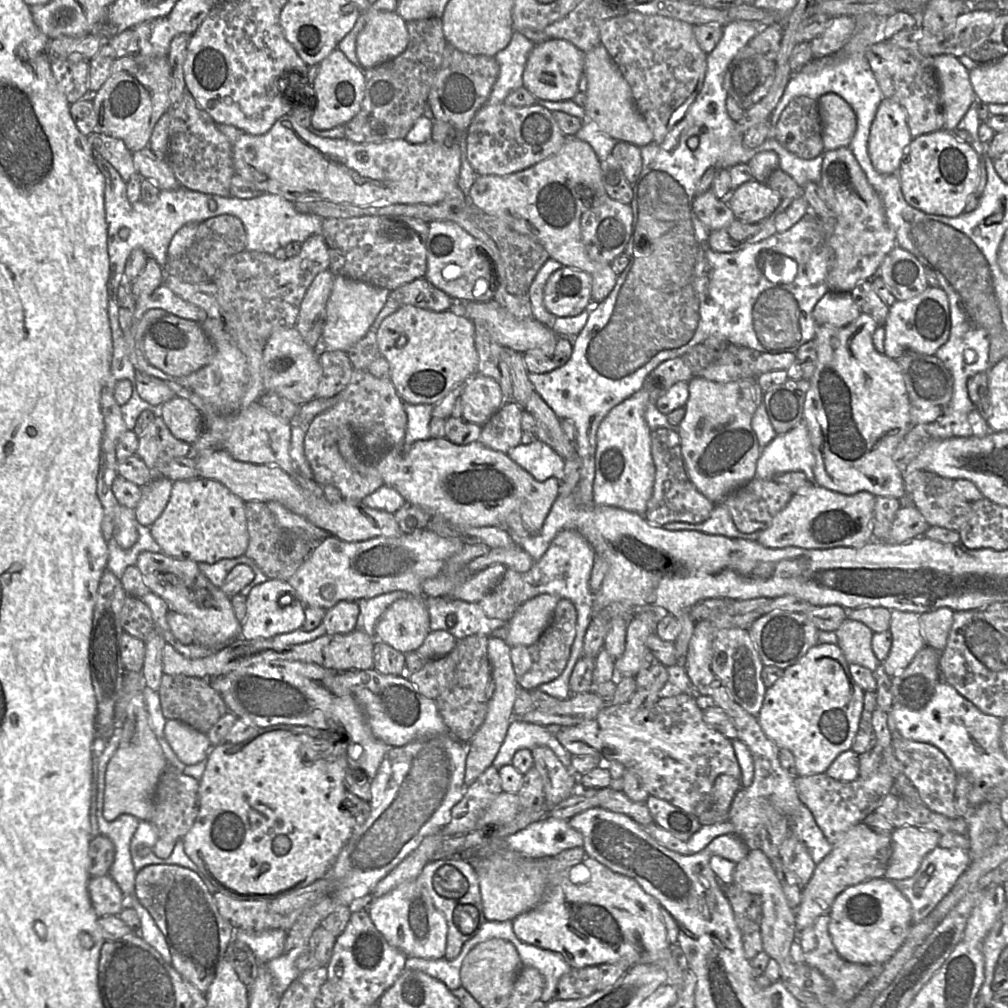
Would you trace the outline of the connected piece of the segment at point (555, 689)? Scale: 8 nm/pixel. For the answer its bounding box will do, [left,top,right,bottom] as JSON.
[518,530,595,700]

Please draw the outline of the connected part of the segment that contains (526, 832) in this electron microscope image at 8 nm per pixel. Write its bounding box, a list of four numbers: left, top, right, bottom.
[506,816,583,858]

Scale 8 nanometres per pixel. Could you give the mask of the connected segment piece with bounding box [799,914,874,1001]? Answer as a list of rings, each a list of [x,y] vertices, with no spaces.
[[[829,914],[819,916],[811,926],[799,934],[799,941],[804,952],[805,963],[817,968],[831,981],[836,995],[841,1000],[849,1001],[854,999],[861,989],[873,979],[873,970],[869,965],[849,962],[840,956],[828,931],[829,922]]]

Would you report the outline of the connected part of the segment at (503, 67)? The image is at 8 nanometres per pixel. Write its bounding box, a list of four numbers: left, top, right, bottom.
[486,32,534,105]

